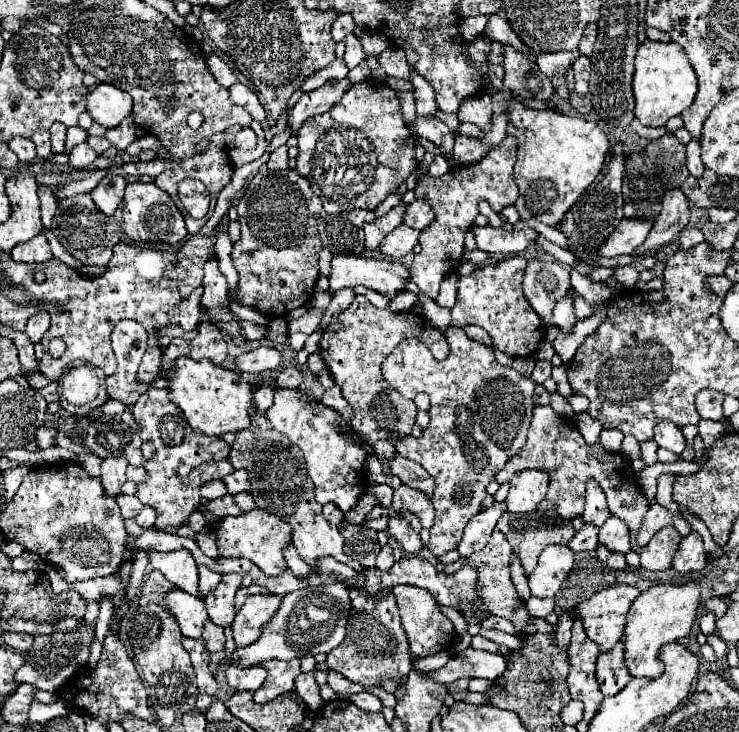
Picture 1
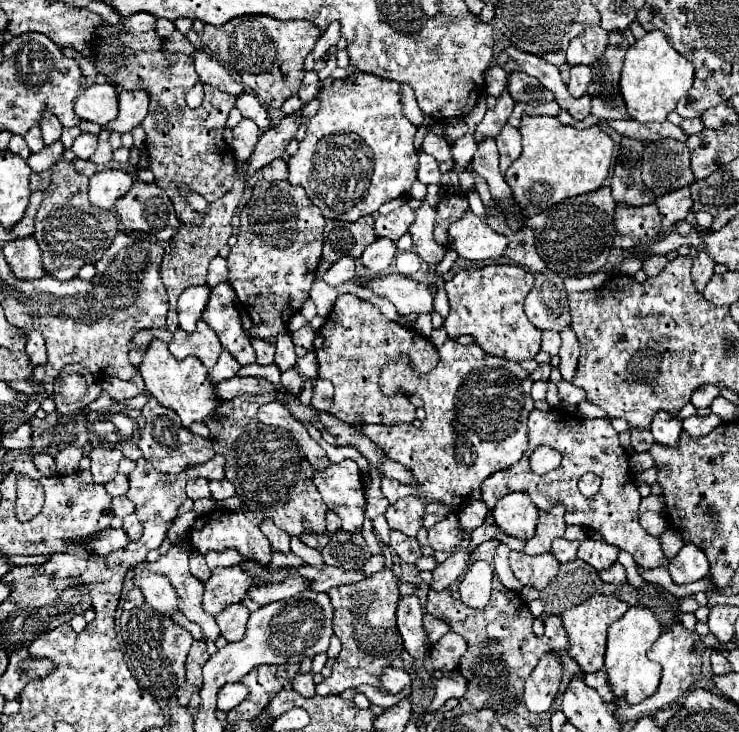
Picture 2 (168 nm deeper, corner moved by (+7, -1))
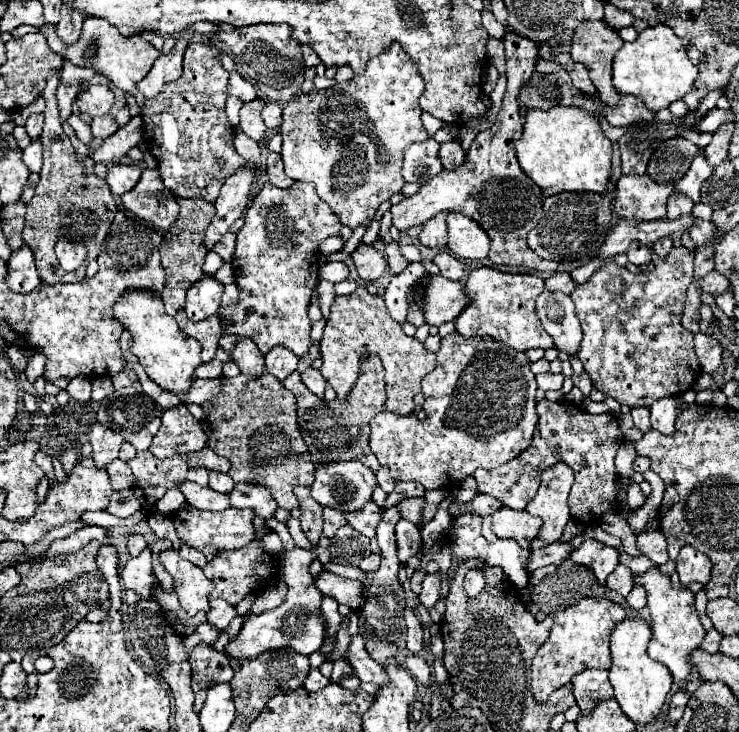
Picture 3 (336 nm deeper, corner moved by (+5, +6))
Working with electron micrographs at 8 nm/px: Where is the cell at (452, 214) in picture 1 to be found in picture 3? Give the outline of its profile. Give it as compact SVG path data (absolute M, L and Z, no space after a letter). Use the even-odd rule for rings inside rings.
M448 211L438 213L424 223L426 227L422 229L422 233L418 237L422 241L422 245L426 245L426 247L444 247L446 245L446 215L448 215Z

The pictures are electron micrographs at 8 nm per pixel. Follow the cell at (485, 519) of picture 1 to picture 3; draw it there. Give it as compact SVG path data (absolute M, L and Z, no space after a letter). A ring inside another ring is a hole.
M440 571L438 573L428 573L424 577L424 583L422 583L422 593L420 593L420 603L430 609L438 597L440 597L440 585L442 585L442 579L440 579Z

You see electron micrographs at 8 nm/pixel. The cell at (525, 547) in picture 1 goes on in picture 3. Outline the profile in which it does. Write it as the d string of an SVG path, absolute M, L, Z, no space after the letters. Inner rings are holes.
M564 463L548 467L542 473L540 489L536 497L526 505L526 511L542 519L542 529L538 533L538 539L552 543L562 537L562 531L570 519L566 497L570 493L572 483L574 475L570 467L566 467Z

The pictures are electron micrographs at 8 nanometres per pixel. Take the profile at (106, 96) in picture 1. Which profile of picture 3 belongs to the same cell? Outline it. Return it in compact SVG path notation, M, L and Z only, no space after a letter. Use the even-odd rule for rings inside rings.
M90 85L86 91L78 93L76 105L82 113L88 113L92 117L108 115L114 107L114 93L108 85Z

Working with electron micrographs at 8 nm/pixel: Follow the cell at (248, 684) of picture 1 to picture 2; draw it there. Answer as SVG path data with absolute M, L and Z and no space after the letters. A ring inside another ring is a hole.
M234 682L234 684L228 684L224 688L220 688L218 692L218 710L222 712L230 712L232 708L236 708L248 694L248 688L246 686L240 686L240 682Z

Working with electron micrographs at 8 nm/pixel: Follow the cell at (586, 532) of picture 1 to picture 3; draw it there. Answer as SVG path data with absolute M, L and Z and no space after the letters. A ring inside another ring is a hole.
M554 541L542 549L532 551L530 555L530 563L528 563L528 571L546 567L546 565L560 565L568 559L568 555L572 553L572 545L570 541Z

